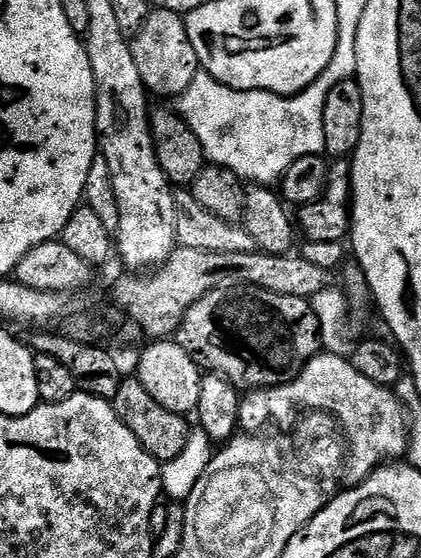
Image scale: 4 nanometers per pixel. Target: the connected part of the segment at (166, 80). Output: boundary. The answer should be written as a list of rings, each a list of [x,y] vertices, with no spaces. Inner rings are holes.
[[[152,8],[142,28],[130,40],[138,74],[142,74],[144,87],[153,97],[179,98],[190,86],[190,82],[194,82],[197,72],[201,71],[200,59],[198,54],[194,54],[194,46],[184,21],[185,17],[179,12]]]

